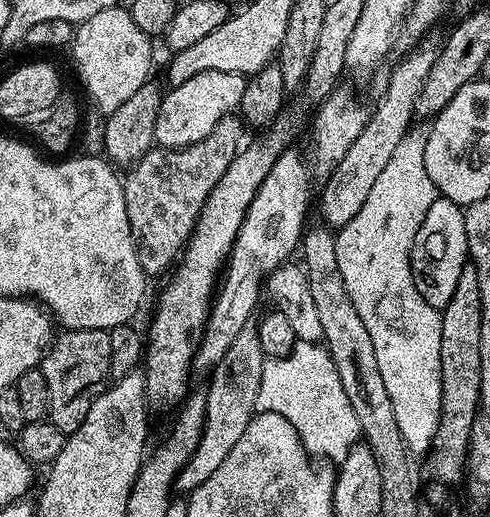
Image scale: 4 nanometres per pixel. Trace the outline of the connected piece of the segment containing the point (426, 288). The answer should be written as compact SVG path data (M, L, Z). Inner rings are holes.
M439 197L433 202L424 218L410 250L410 267L417 291L428 304L441 310L452 298L453 289L460 278L460 272L467 265L469 250L467 232L464 230L465 211L463 207L447 198Z

